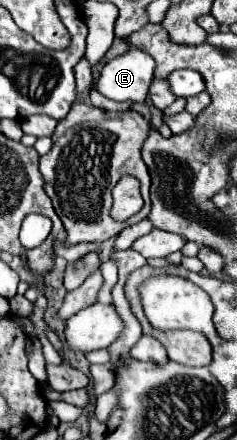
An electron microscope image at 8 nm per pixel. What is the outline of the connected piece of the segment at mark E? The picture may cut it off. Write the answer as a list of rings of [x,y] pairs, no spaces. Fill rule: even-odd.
[[[127,50],[101,70],[95,90],[115,102],[145,102],[155,62],[143,50]]]

